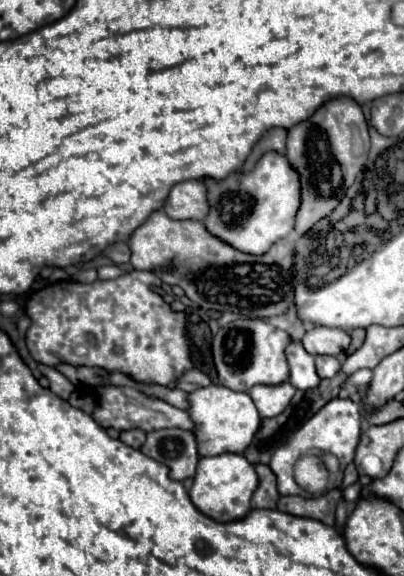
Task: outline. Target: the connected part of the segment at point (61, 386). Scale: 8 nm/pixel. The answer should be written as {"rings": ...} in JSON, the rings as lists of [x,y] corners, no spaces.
{"rings":[[[41,365],[39,369],[41,369],[41,373],[49,379],[49,383],[51,383],[51,391],[53,391],[55,395],[59,395],[61,399],[69,399],[69,395],[73,393],[75,385],[73,385],[65,375],[61,375],[57,369],[53,369],[53,367],[49,369],[49,367]]]}

